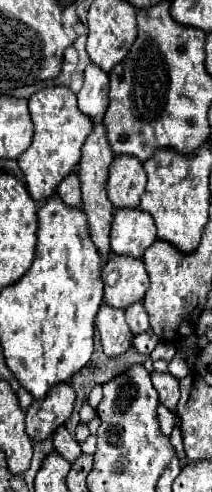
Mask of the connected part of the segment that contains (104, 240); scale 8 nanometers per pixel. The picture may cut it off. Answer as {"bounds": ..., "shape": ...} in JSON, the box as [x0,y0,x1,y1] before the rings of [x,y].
{"bounds":[79,123,113,261],"shape":[[[99,123],[99,125],[95,125],[93,133],[89,135],[89,139],[83,145],[83,157],[81,157],[81,163],[79,163],[79,181],[81,181],[81,197],[83,197],[81,209],[87,215],[89,235],[91,235],[91,239],[93,239],[93,243],[95,243],[103,261],[111,253],[109,229],[111,229],[111,219],[113,219],[113,205],[109,203],[107,191],[105,191],[105,179],[107,179],[111,159],[113,159],[113,151],[109,151],[109,143],[105,139],[105,127]]]}

